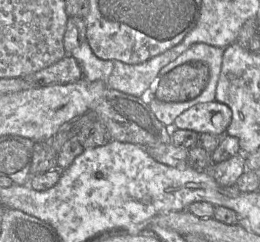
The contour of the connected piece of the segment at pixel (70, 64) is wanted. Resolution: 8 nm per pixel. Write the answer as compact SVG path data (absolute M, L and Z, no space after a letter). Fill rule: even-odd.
M67 54L58 62L44 69L41 69L35 73L26 75L24 77L17 77L17 78L22 78L24 81L31 84L32 87L43 87L49 85L74 83L83 77L84 76L83 76L82 69L78 64L78 62L76 61L76 59L71 55Z

